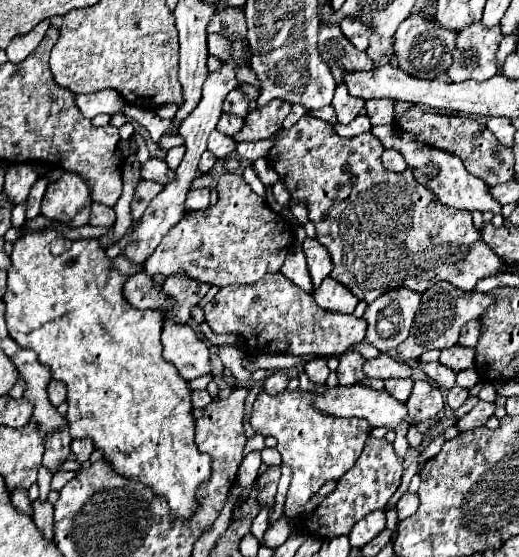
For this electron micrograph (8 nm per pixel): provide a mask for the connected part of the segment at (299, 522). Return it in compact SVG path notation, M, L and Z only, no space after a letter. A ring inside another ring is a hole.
M367 438L363 454L359 456L359 460L355 462L355 466L343 474L337 482L337 488L325 498L325 502L313 512L313 516L297 516L295 518L295 526L299 528L299 532L307 532L313 534L315 538L335 538L341 534L349 534L351 528L365 518L367 514L375 512L375 510L383 510L389 502L389 498L395 494L395 490L401 484L401 476L403 476L403 466L405 460L399 458L393 450L393 444L389 444L385 438L377 440L377 438Z

